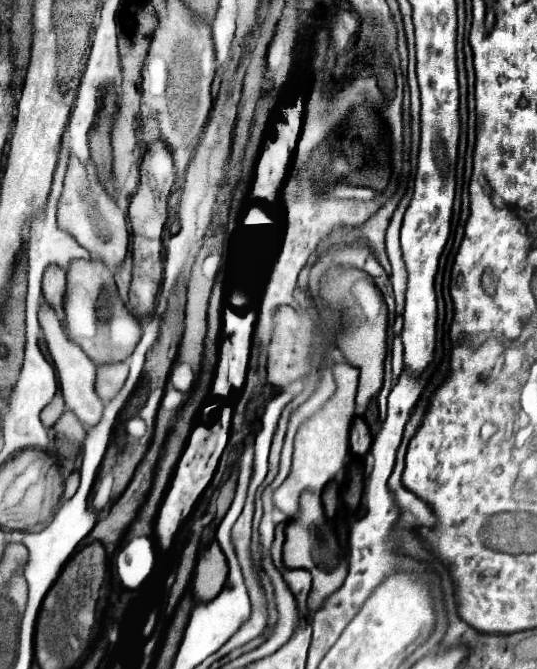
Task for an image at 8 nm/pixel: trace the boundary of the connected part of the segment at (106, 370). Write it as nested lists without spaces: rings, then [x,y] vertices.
[[[127,361],[113,363],[107,367],[97,367],[97,371],[99,371],[99,383],[97,383],[99,397],[105,403],[109,403],[125,385],[127,375],[129,375],[129,363]]]

